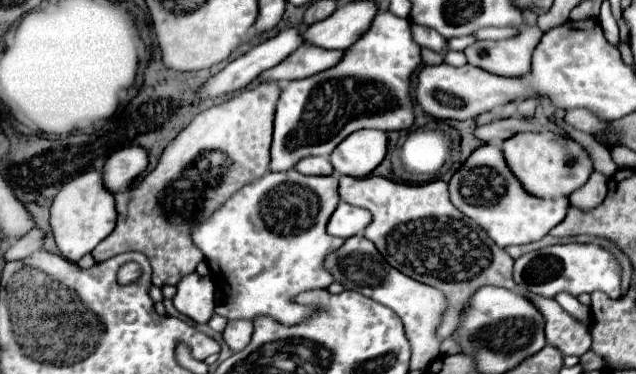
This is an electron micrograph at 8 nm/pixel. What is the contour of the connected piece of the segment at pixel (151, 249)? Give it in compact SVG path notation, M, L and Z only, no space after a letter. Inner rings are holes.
M258 83L256 89L242 91L238 97L226 101L224 105L212 107L196 115L192 123L184 131L180 131L180 135L174 141L170 141L170 145L162 151L156 167L142 179L142 183L138 183L136 187L124 193L114 195L118 221L116 221L114 231L102 243L98 243L98 247L92 251L92 257L96 259L96 263L106 261L118 253L138 251L148 257L152 265L152 283L156 287L176 285L184 275L192 273L196 265L204 259L202 251L194 245L190 237L192 223L206 221L236 191L260 179L262 175L270 173L272 121L274 121L274 107L276 107L278 95L280 95L280 89L276 83ZM224 155L232 163L226 163Z

